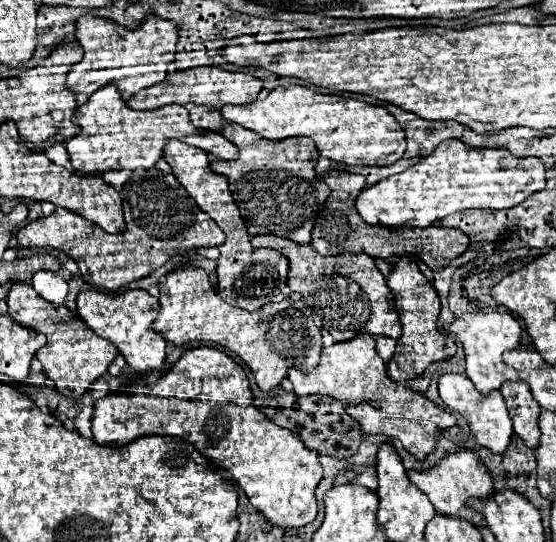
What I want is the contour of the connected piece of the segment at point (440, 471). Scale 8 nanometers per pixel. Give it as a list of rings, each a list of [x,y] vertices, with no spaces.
[[[457,450],[453,454],[445,454],[441,458],[441,462],[437,462],[433,468],[429,470],[407,470],[409,480],[427,494],[427,498],[431,500],[431,504],[435,506],[437,514],[445,514],[445,516],[455,516],[455,518],[463,518],[467,522],[473,522],[475,526],[483,520],[483,516],[473,510],[469,506],[469,498],[485,498],[493,494],[493,482],[491,476],[487,472],[487,468],[483,466],[481,458],[477,452],[473,450]]]

